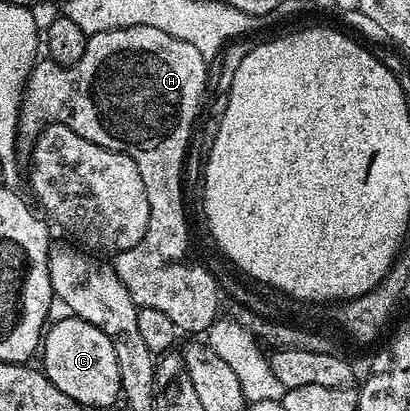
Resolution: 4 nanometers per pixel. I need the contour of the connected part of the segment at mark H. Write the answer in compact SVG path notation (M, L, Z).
M124 27L89 35L84 56L80 56L74 66L58 66L49 60L35 62L18 107L19 143L32 144L48 125L48 120L64 120L64 125L72 128L76 136L84 136L92 140L92 144L107 146L109 150L127 154L136 160L136 168L140 168L144 192L148 196L148 228L140 244L113 255L112 265L139 308L156 308L164 312L179 331L186 333L187 330L190 336L205 335L220 314L217 280L202 266L185 266L173 250L173 246L186 246L190 242L186 202L182 199L186 150L190 147L190 135L196 129L207 89L208 61L192 44L158 28Z

